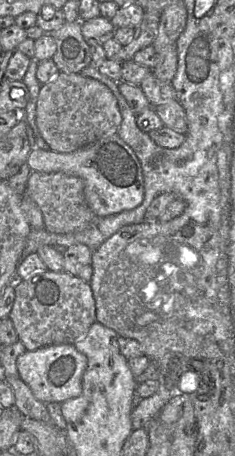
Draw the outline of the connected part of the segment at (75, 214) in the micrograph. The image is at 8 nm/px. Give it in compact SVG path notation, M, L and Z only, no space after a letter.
M32 172L26 187L27 195L42 212L45 229L55 234L68 234L89 227L96 216L88 206L82 179L65 173Z

